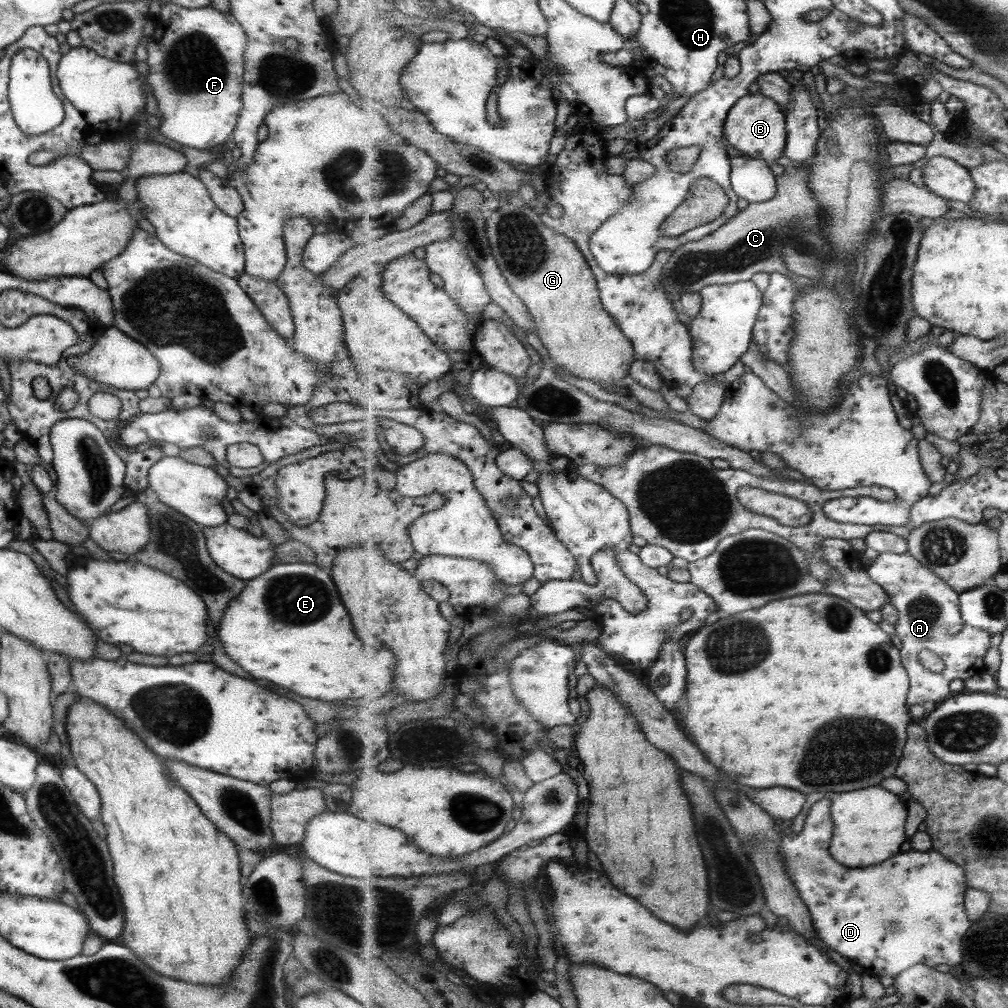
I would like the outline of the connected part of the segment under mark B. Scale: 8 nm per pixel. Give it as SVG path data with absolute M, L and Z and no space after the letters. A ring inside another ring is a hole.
M759 92L740 98L731 108L724 124L724 133L731 146L746 156L769 161L779 160L786 154L788 134L786 113L776 100L761 95Z

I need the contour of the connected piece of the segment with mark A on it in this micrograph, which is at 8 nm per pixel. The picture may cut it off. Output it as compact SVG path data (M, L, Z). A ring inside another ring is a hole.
M908 552L879 553L868 567L868 573L887 591L890 603L898 610L899 622L895 626L895 631L902 642L902 663L910 676L909 705L925 704L927 701L940 703L950 698L949 684L955 678L969 680L975 674L984 672L983 658L991 646L993 634L966 624L962 618L960 592ZM952 626L957 626L960 631L952 633ZM925 649L931 650L946 662L946 669L941 672L929 670L919 658L919 653Z

